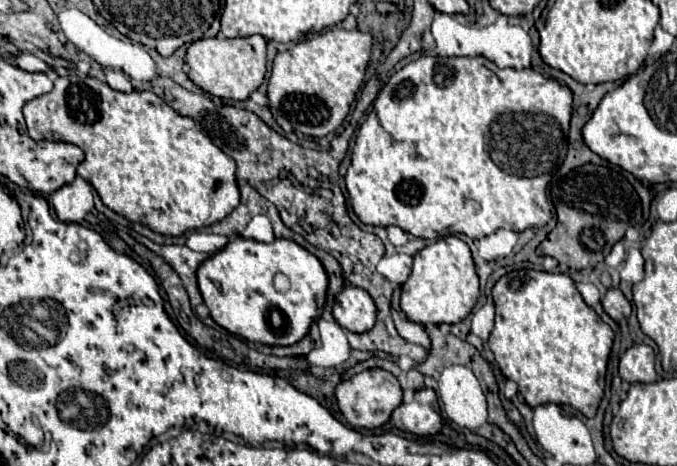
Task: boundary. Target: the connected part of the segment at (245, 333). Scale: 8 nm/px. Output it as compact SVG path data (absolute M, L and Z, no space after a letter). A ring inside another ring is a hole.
M238 236L222 252L202 262L198 268L198 286L210 316L228 332L266 346L292 346L320 318L326 306L328 276L322 262L294 240L280 238L266 244ZM278 272L286 274L292 282L284 294L276 292L272 284Z

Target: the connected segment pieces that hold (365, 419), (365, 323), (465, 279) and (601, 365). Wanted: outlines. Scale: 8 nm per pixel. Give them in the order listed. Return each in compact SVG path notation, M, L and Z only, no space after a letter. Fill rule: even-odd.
M364 370L360 374L356 374L350 380L344 380L338 388L336 388L336 398L338 398L338 406L344 414L344 418L350 422L352 428L380 428L382 424L386 424L394 412L394 408L398 408L398 404L402 404L402 388L398 384L398 380L386 372L386 370Z
M350 284L338 294L332 312L342 328L358 334L372 330L376 322L376 306L370 294Z
M444 236L414 256L412 272L402 284L400 308L418 324L456 324L472 312L478 292L478 274L474 270L468 244L456 236Z
M516 270L502 276L492 288L496 324L488 346L508 380L518 384L526 404L568 404L586 418L596 414L604 394L606 364L614 340L612 328L582 300L566 274Z

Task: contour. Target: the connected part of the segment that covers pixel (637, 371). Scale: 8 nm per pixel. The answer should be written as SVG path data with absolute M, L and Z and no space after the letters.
M634 344L620 358L620 376L630 384L654 382L656 380L654 362L656 362L654 350L648 344Z

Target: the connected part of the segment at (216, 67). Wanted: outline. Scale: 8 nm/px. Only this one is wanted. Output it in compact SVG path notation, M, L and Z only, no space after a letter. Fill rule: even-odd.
M202 38L190 44L186 60L190 64L190 80L204 92L224 100L248 100L266 76L266 38Z

